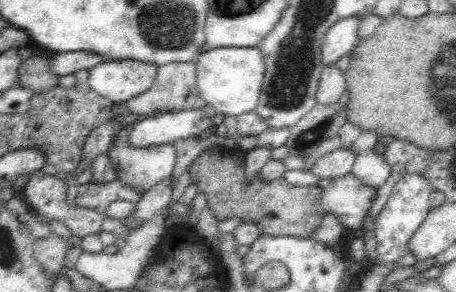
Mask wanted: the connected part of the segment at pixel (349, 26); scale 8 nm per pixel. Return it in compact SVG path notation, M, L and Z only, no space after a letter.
M357 16L337 21L328 28L322 41L322 64L336 64L342 57L350 54L359 40L358 29L361 20Z

